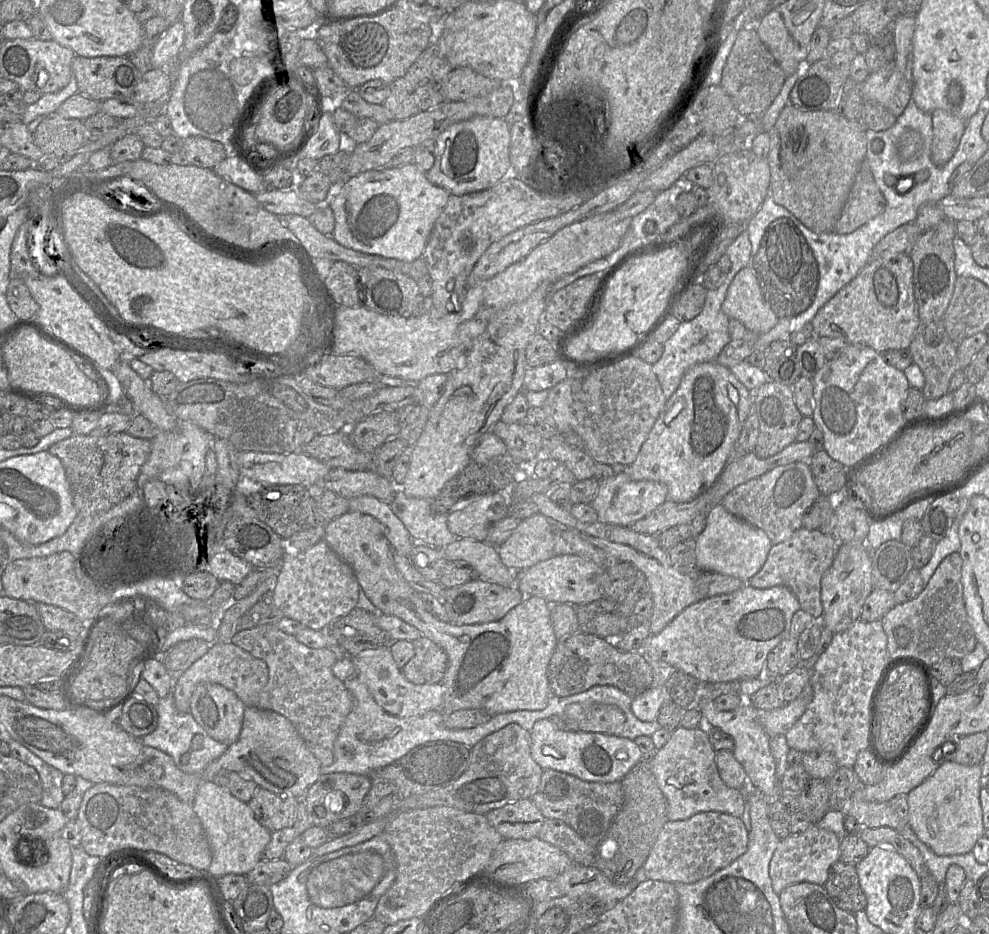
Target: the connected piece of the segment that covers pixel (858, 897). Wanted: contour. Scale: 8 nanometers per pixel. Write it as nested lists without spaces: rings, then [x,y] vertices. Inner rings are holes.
[[[842,860],[835,862],[829,869],[824,887],[841,909],[852,914],[865,911],[867,899],[859,883],[856,865]]]

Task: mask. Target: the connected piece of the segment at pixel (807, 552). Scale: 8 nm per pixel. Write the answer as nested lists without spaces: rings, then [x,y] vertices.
[[[801,527],[789,539],[772,545],[765,563],[748,584],[760,589],[784,586],[795,594],[803,610],[820,620],[823,614],[821,579],[831,567],[837,547],[838,540],[824,530]]]

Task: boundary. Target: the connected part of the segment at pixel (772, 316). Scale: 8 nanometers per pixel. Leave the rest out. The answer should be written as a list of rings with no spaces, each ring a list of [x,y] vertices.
[[[750,266],[735,275],[722,310],[729,319],[740,321],[749,331],[758,335],[769,332],[779,321],[779,317],[764,298]]]

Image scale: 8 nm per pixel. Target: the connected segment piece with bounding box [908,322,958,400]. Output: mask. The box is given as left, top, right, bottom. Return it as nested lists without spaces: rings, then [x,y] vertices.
[[[923,325],[914,334],[908,347],[913,362],[919,366],[925,385],[922,389],[926,400],[938,399],[949,391],[952,376],[958,369],[957,344],[947,335],[936,346],[925,342]]]

